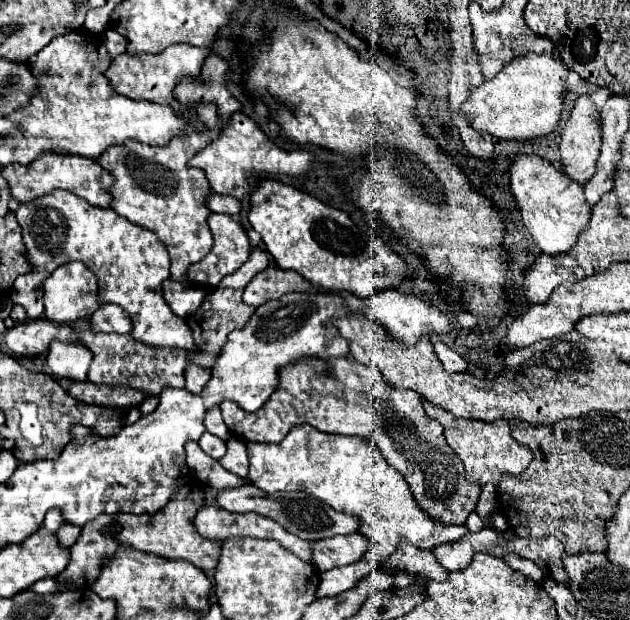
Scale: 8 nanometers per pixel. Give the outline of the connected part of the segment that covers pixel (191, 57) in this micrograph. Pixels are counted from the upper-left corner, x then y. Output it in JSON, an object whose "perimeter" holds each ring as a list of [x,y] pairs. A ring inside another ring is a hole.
{"perimeter":[[[176,43],[168,47],[166,51],[158,55],[142,53],[142,55],[130,55],[122,53],[116,59],[112,59],[110,69],[106,71],[106,77],[112,81],[114,89],[130,99],[136,101],[154,101],[154,103],[168,103],[172,107],[178,107],[178,103],[172,99],[172,89],[178,83],[180,77],[196,77],[200,73],[202,61],[206,59],[210,51],[194,47],[194,45],[184,45]]]}

